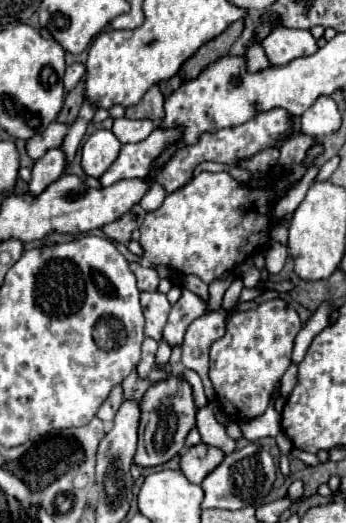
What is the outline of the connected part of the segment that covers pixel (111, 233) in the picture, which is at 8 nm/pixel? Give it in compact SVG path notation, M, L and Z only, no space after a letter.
M135 204L135 206L133 206L125 216L121 216L119 220L105 224L105 226L103 226L103 232L105 232L111 240L125 244L125 242L129 242L131 232L141 226L143 218L145 218L145 210L143 210L139 204Z

